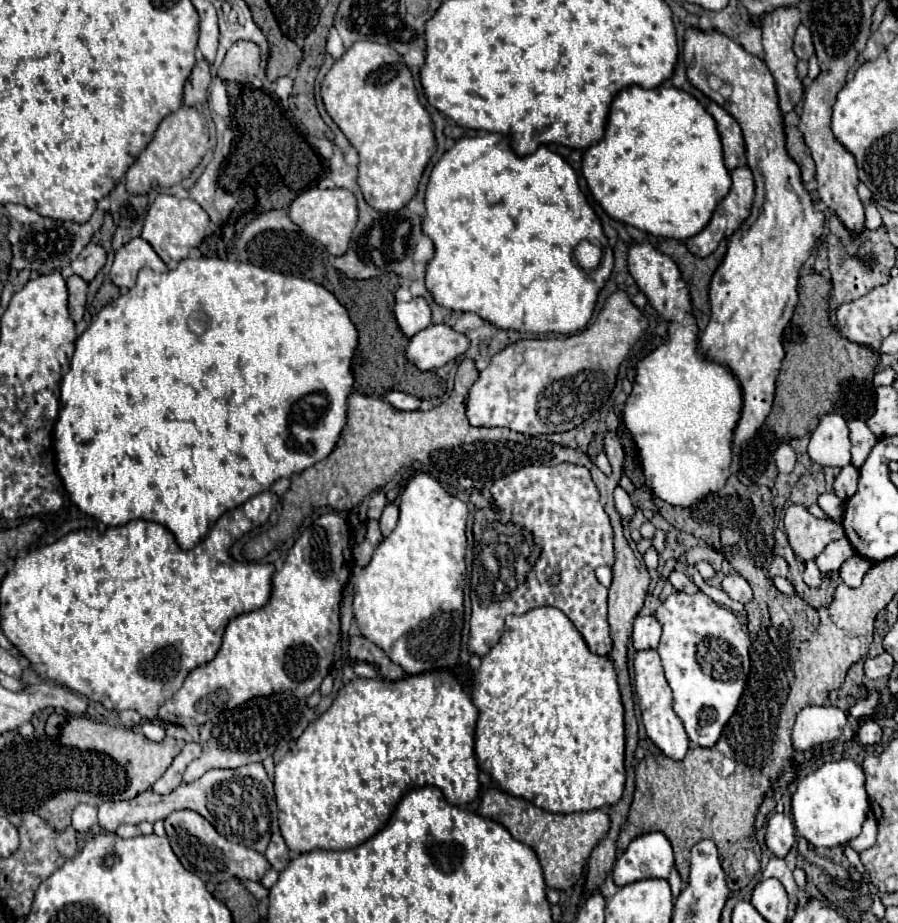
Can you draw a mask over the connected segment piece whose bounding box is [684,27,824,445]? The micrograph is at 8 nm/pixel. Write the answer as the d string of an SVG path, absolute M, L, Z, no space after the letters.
M688 27L684 35L684 65L688 81L702 91L706 97L716 101L722 109L726 109L740 125L744 143L746 143L746 163L754 175L756 183L756 197L750 209L750 215L744 223L734 231L728 243L728 251L724 261L712 275L710 283L710 323L700 337L700 351L704 351L712 361L726 363L734 377L740 381L742 387L742 417L734 431L734 443L744 445L766 421L772 399L774 399L774 383L780 371L780 363L784 359L782 349L782 333L784 327L790 323L794 307L798 303L798 271L802 263L808 259L816 239L822 235L824 215L814 211L814 203L810 193L804 189L800 181L798 165L788 157L784 147L784 129L782 129L782 113L778 109L778 95L774 87L774 77L764 65L764 61L752 53L748 53L742 45L732 41L728 35L712 29L702 31Z

